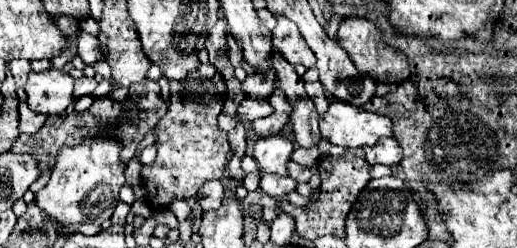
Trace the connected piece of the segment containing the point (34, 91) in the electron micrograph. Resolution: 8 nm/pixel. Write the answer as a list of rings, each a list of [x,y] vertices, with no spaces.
[[[55,69],[31,73],[25,93],[29,109],[43,115],[61,115],[75,101],[73,77]]]

